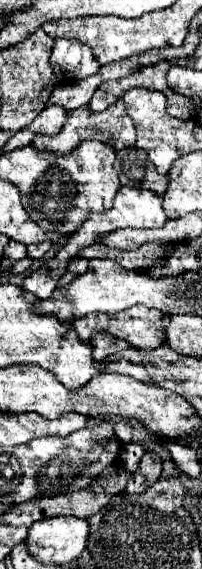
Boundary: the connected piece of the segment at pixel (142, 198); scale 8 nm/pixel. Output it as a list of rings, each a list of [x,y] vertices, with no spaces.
[[[121,187],[115,205],[105,213],[91,213],[101,215],[103,223],[101,229],[103,235],[113,233],[121,227],[137,227],[137,229],[151,229],[151,227],[163,227],[167,223],[167,215],[163,211],[163,199],[149,191],[139,187]]]

